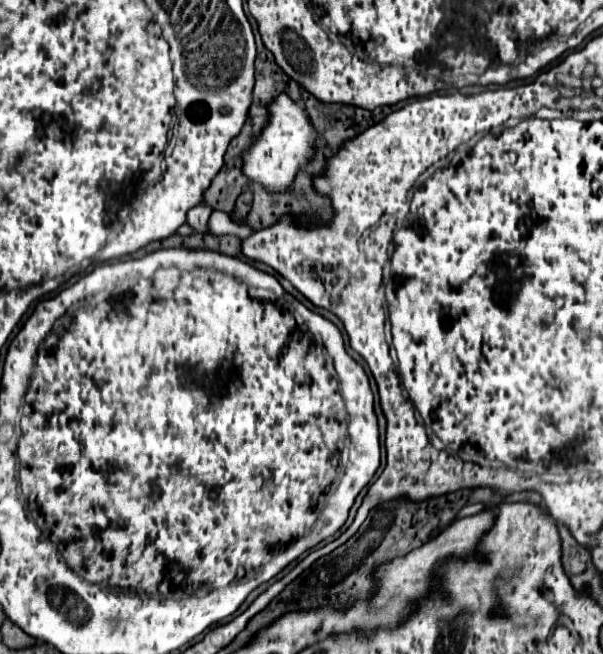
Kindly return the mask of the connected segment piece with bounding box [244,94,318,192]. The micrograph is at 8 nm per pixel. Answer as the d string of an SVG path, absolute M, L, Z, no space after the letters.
M280 94L270 104L270 118L272 118L272 124L264 128L262 136L244 154L244 174L250 180L260 182L268 192L276 192L286 186L292 186L294 174L298 172L298 168L312 158L314 154L312 144L318 132L312 128L312 122L306 110L294 104L286 94Z

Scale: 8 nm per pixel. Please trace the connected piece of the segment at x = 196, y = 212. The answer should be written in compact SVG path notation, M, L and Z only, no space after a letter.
M200 204L188 212L188 224L194 228L194 232L208 232L208 216L206 214L206 204Z

